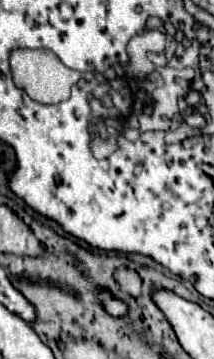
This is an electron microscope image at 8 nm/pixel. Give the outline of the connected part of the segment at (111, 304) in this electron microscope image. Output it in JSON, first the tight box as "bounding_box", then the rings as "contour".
{"bounding_box":[98,292,128,316],"contour":[[[98,292],[98,298],[100,298],[100,302],[104,304],[104,308],[108,310],[108,314],[112,314],[112,316],[124,316],[126,312],[128,312],[128,306],[124,304],[124,302],[120,302],[120,300],[116,300],[110,292]]]}

